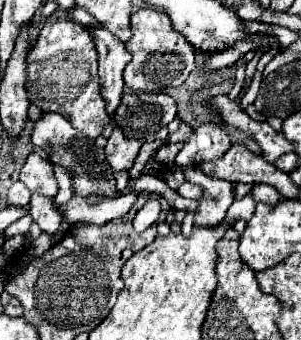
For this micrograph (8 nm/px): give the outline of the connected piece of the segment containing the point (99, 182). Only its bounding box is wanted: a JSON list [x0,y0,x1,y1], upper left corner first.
[31,113,117,197]

